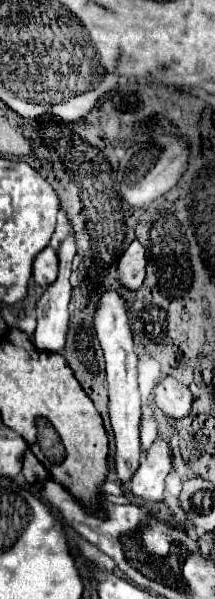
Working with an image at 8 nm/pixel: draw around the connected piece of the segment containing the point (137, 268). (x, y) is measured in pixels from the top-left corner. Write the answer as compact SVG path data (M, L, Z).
M136 239L130 243L130 247L124 251L118 263L118 279L128 287L128 289L138 289L144 281L146 275L146 251L144 245Z

